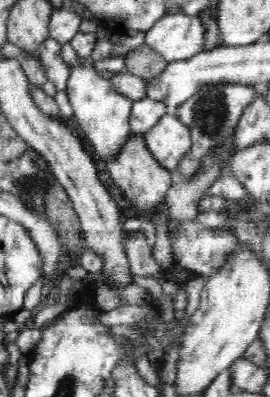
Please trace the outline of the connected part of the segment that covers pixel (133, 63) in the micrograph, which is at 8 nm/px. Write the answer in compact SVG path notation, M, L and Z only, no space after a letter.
M145 44L125 55L124 61L127 73L145 79L147 82L155 79L169 64L159 52Z

